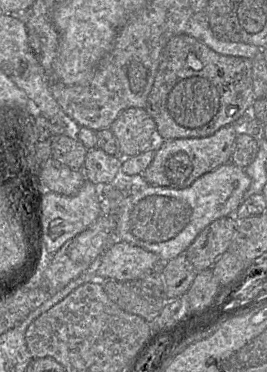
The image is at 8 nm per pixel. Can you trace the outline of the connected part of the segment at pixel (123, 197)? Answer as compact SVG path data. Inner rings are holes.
M230 161L203 174L190 186L182 189L149 185L138 191L121 191L120 189L100 187L104 195L104 205L117 214L117 226L114 230L114 239L110 239L110 247L120 241L126 241L157 254L162 263L167 263L184 254L199 233L209 224L225 216L233 216L244 201L244 195L250 185L251 178L245 172L245 168Z

